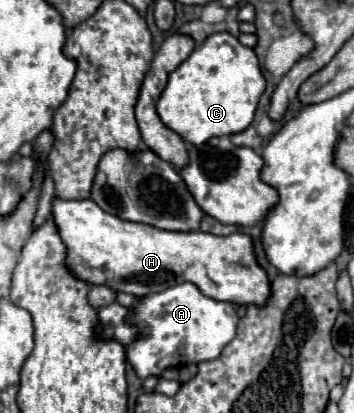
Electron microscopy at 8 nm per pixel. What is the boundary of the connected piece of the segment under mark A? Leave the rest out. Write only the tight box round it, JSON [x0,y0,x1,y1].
[126,283,238,379]

